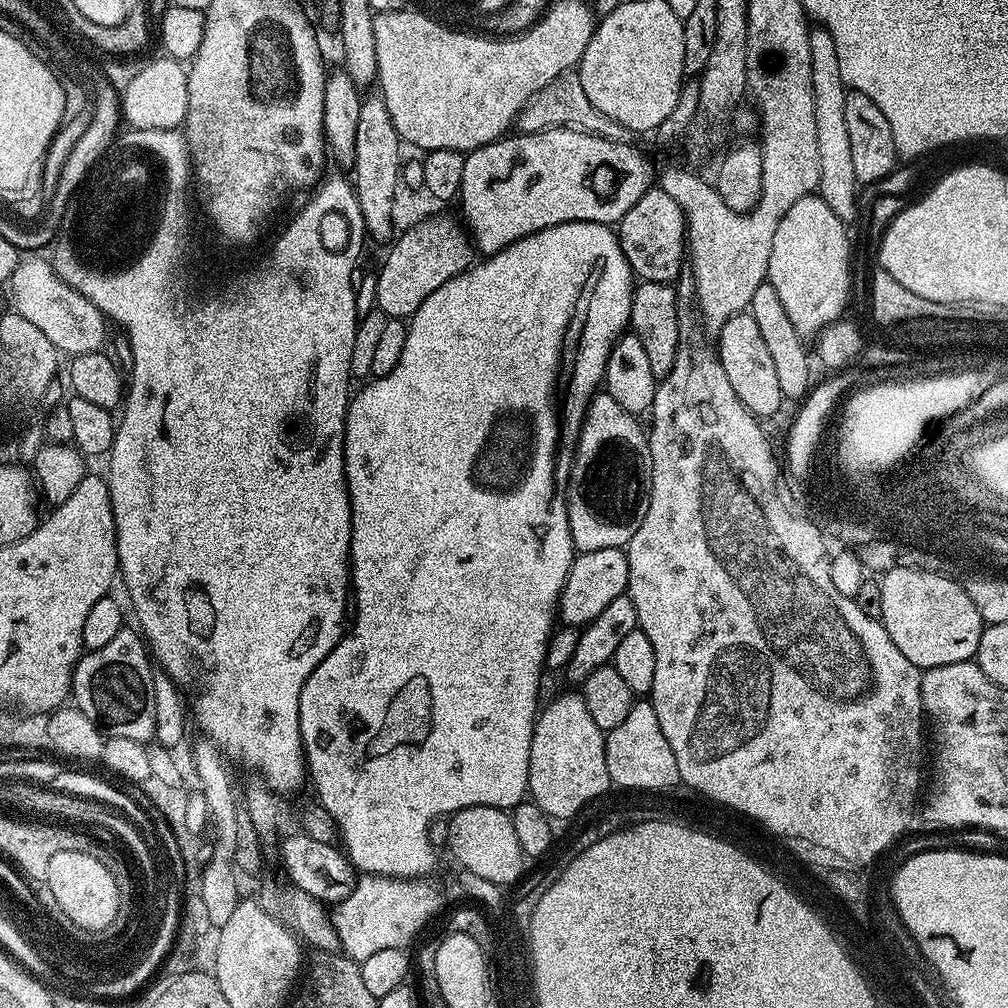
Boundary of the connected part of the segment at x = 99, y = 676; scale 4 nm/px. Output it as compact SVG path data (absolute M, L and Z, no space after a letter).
M125 626L114 634L109 645L89 649L81 655L73 669L70 692L75 707L88 718L97 721L102 717L112 726L113 735L146 744L156 735L154 676L143 635L135 627Z

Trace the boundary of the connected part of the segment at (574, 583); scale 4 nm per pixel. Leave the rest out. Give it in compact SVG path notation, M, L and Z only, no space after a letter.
M603 548L602 550L590 550L580 552L575 557L568 571L568 577L564 583L564 589L560 592L558 616L565 625L583 626L589 624L614 598L625 595L628 590L628 554L622 548Z

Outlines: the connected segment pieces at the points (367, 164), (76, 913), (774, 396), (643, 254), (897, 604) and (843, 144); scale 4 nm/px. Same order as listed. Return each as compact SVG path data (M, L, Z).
M380 94L366 96L360 104L356 127L352 185L356 189L359 209L362 210L365 231L371 239L373 237L378 242L389 241L394 234L391 216L394 189L402 176L400 148L402 149L402 141L386 109L384 97Z
M74 850L48 857L48 892L53 902L64 911L69 925L98 931L114 922L118 914L119 890L113 869L108 869L106 865L104 860Z
M747 311L732 316L722 325L718 333L718 355L722 370L726 370L726 378L730 378L730 386L734 386L734 394L746 406L746 410L757 418L772 416L785 403L782 386L778 386L778 373L774 371L774 361L770 359L770 350L762 339L762 330L758 330L758 322Z
M658 186L648 189L618 222L622 254L632 267L633 277L659 284L672 284L686 268L688 222L678 202Z
M916 568L891 569L879 577L882 590L882 614L879 621L883 624L886 634L890 634L894 646L898 646L898 650L902 650L902 654L906 654L906 658L910 658L916 668L927 670L950 666L975 657L986 625L978 614L978 606L970 602L967 587L963 583L959 584L958 580L948 574Z
M816 26L808 33L810 38L810 82L814 90L814 127L818 134L818 178L820 186L818 194L838 214L838 218L845 222L857 219L858 181L854 174L854 161L850 154L850 134L846 131L846 98L849 89L842 82L842 69L838 66L838 50L834 50L834 38L828 33L827 28Z

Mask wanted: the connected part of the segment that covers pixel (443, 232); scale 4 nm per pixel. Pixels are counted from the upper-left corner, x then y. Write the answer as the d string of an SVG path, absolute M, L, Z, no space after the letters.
M446 215L429 216L391 241L392 249L376 276L375 307L385 316L410 318L438 286L450 282L450 278L462 274L473 263L474 248L467 231Z

